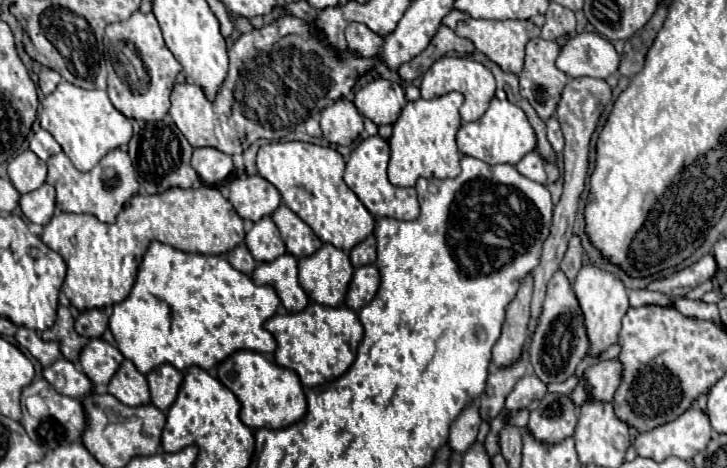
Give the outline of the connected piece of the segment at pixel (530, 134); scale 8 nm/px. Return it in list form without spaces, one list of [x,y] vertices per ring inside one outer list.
[[[493,98],[489,110],[479,120],[461,124],[457,132],[457,148],[463,154],[479,158],[487,164],[517,164],[527,152],[533,152],[537,148],[537,140],[525,112],[519,106],[511,104],[509,100],[501,102]]]

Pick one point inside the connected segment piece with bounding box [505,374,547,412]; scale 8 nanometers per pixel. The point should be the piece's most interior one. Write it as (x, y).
(529, 388)

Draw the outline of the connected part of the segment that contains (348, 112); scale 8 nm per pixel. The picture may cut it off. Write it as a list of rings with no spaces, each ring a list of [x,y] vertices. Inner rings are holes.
[[[341,98],[321,112],[323,138],[331,144],[349,146],[363,132],[363,116],[357,112],[355,104]]]

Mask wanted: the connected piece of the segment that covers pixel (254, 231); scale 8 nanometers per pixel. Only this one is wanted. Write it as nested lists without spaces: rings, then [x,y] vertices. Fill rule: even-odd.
[[[269,216],[255,222],[255,226],[245,236],[245,244],[257,262],[271,262],[287,252],[279,230]]]

